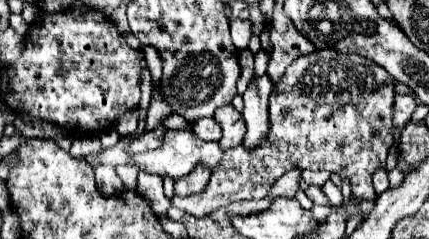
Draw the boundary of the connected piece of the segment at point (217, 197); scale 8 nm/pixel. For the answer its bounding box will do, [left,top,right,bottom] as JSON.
[172,49,394,217]

